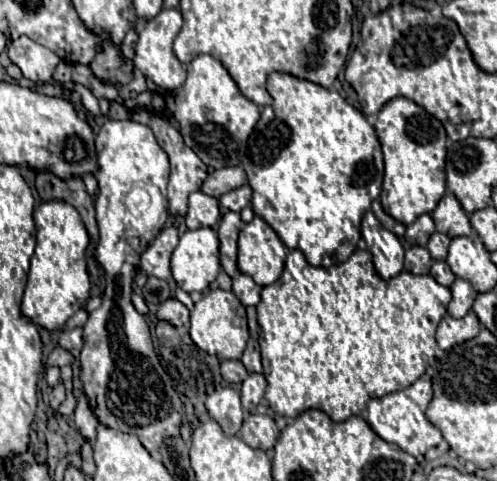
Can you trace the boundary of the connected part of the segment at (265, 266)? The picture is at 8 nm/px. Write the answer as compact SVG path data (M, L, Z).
M254 217L240 229L238 269L252 277L256 285L274 283L284 271L286 247L274 229L260 217Z

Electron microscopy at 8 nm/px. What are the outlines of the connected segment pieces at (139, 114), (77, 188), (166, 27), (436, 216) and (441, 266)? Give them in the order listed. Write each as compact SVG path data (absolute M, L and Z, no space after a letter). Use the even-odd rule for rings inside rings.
M140 107L140 109L134 109L134 111L130 113L130 119L148 125L148 127L152 129L152 133L154 133L158 145L160 145L160 147L164 149L164 153L168 155L168 159L170 159L168 211L170 211L172 215L186 215L186 211L188 211L188 195L190 195L192 191L200 191L200 187L202 187L202 183L204 183L204 179L206 179L206 175L208 175L208 173L206 173L206 165L200 161L200 157L198 157L190 147L184 145L182 135L170 125L170 121L168 121L166 117L162 117L162 115L158 115L158 113L152 113L150 109L142 109L142 107Z
M38 171L36 173L36 191L42 201L64 201L70 203L82 217L90 237L96 239L98 227L96 227L96 217L94 217L94 203L92 197L86 193L84 181L80 177L72 179L60 179L48 171Z
M162 9L154 19L150 19L136 43L136 57L134 67L140 69L140 73L154 81L154 85L162 91L172 91L180 87L186 81L186 67L176 59L172 51L172 41L176 39L178 31L182 27L182 15L178 9Z
M446 193L438 207L432 213L432 219L436 223L436 231L448 233L448 237L460 237L460 235L470 235L472 225L464 209L460 207L458 199L452 193Z
M434 261L432 263L432 269L430 269L430 275L444 287L450 287L454 283L454 273L450 271L450 267L446 265L446 261Z

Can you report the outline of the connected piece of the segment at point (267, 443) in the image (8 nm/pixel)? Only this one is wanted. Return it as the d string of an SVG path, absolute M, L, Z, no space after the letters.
M260 413L248 415L240 429L240 437L252 449L262 449L262 451L270 451L276 445L278 433L280 431L278 431L274 419L268 415L260 415Z

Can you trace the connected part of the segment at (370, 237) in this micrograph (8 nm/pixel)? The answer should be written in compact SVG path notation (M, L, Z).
M366 211L366 215L362 217L360 231L362 231L362 239L366 241L366 247L372 255L374 269L378 271L378 275L382 279L396 277L404 267L404 263L402 263L404 247L402 247L400 239L392 231L384 229L372 211Z

